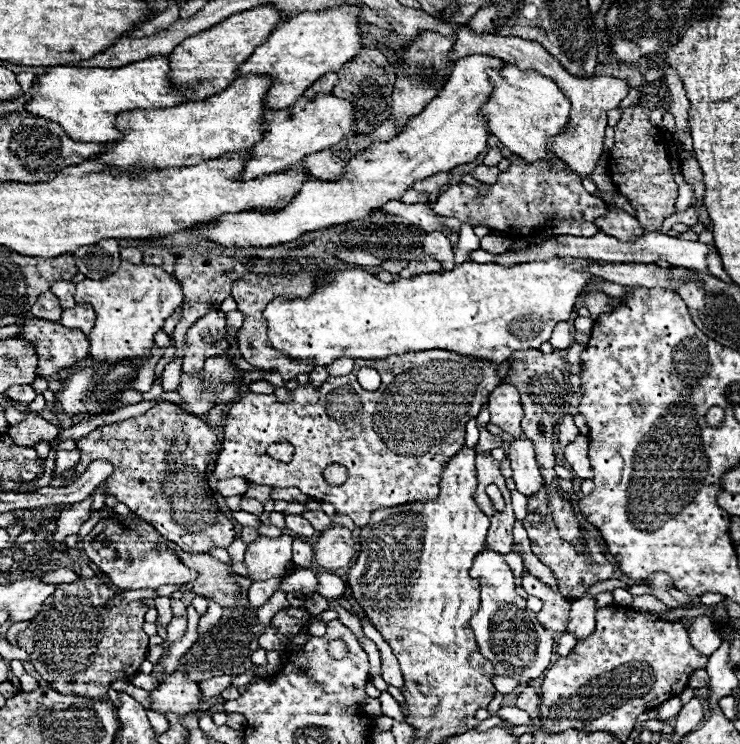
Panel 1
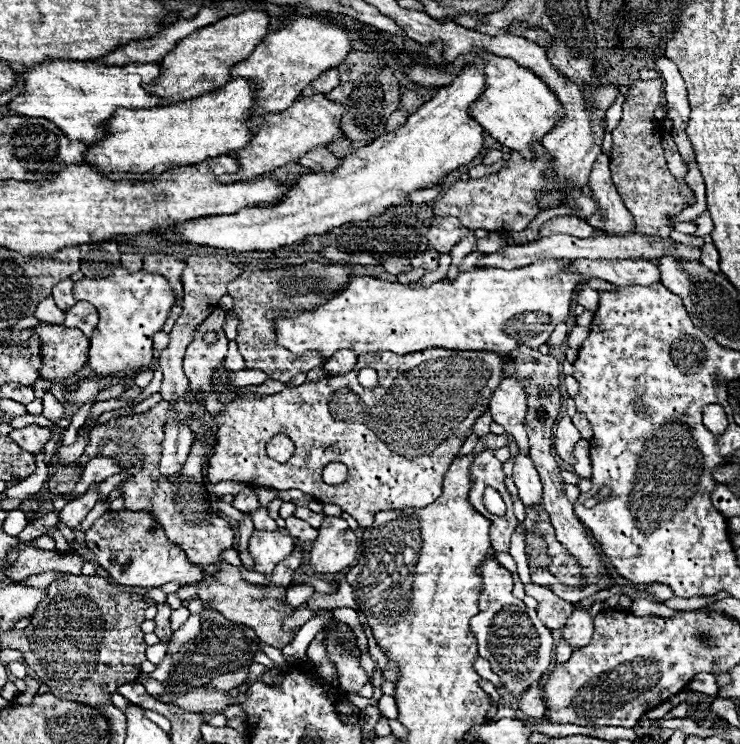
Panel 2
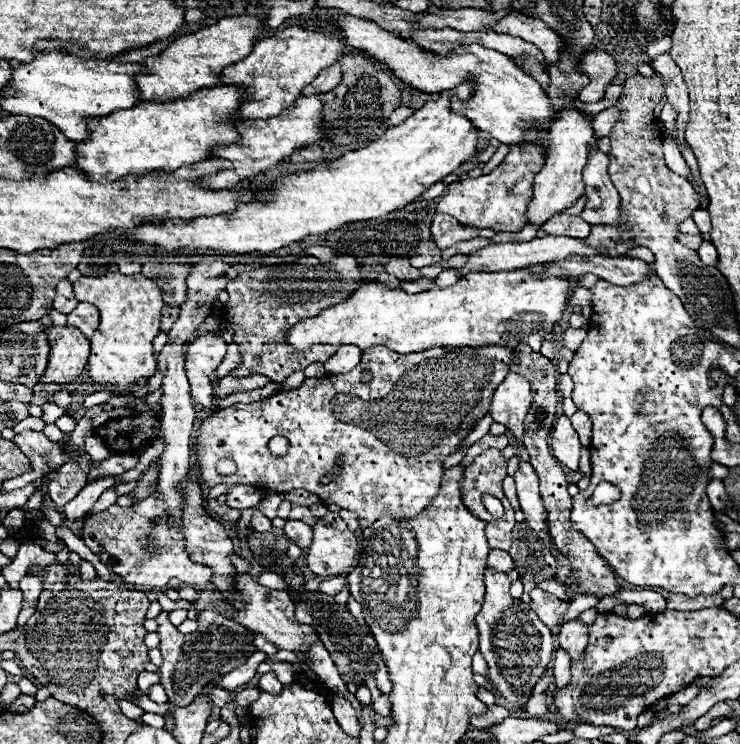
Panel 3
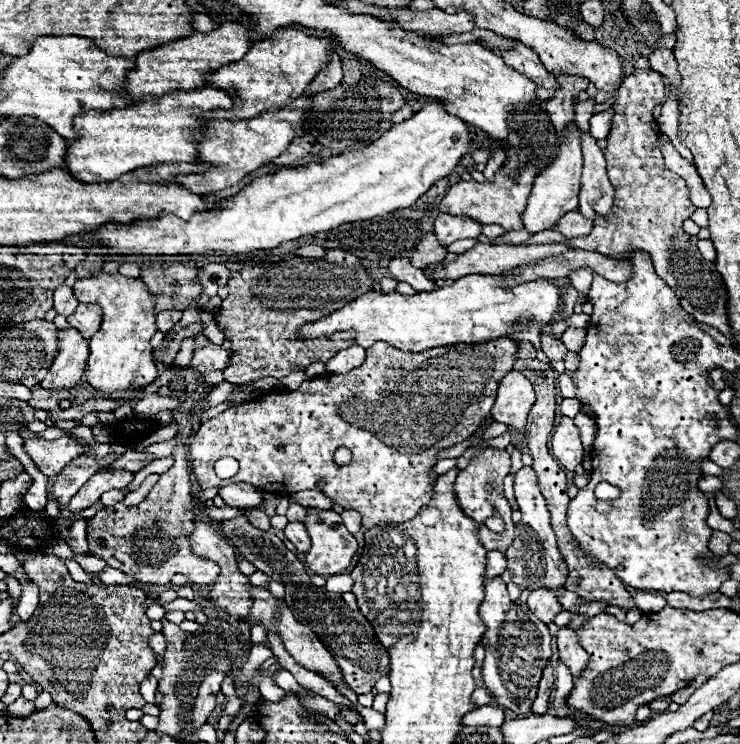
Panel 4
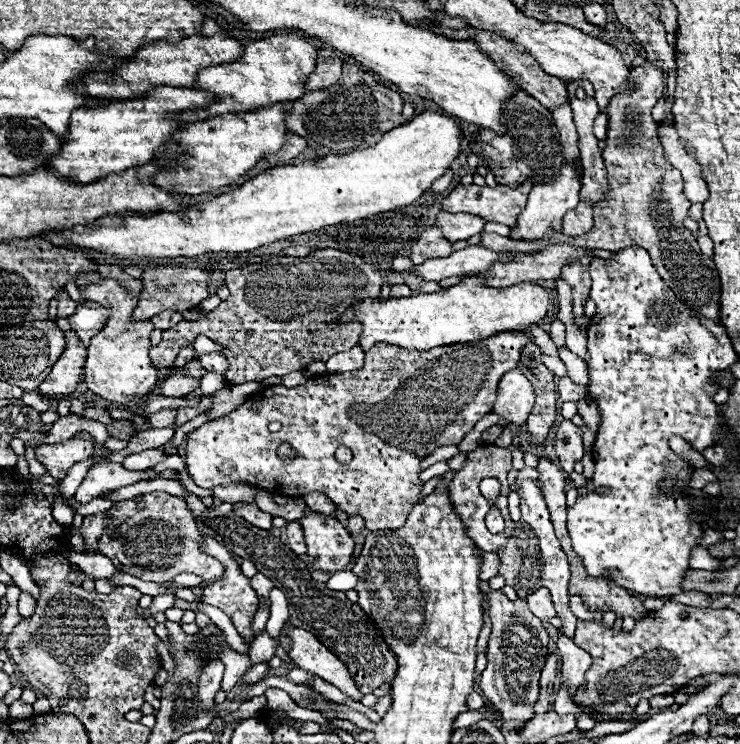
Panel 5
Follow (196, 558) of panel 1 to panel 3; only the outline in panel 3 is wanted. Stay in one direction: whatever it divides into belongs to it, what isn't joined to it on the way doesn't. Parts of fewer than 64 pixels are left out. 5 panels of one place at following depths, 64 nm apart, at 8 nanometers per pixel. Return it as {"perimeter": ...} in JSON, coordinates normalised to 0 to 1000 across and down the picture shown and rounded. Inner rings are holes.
{"perimeter":[[[319,772],[316,774],[316,790],[319,790],[319,798],[330,806],[330,817],[319,820],[314,812],[308,812],[303,806],[303,798],[295,796],[295,793],[273,793],[268,806],[265,806],[265,820],[273,823],[276,817],[295,817],[295,820],[300,820],[305,825],[305,831],[319,833],[319,836],[330,839],[332,844],[338,844],[341,849],[354,852],[376,874],[397,874],[397,876],[403,876],[405,868],[411,866],[414,868],[411,876],[414,876],[414,887],[416,887],[416,874],[430,860],[430,855],[419,847],[419,841],[400,839],[397,812],[392,809],[392,801],[389,801],[386,793],[365,793],[359,788],[351,788],[335,772]]]}

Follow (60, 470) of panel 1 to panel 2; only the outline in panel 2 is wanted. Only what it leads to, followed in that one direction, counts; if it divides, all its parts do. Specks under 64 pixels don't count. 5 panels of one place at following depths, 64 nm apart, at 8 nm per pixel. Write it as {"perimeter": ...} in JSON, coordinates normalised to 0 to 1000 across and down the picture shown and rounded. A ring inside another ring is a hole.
{"perimeter":[[[105,583],[105,591],[97,597],[97,599],[81,599],[78,608],[76,608],[76,621],[78,624],[100,624],[105,621],[105,616],[111,613],[114,608],[114,599],[116,599],[116,586],[119,583]]]}

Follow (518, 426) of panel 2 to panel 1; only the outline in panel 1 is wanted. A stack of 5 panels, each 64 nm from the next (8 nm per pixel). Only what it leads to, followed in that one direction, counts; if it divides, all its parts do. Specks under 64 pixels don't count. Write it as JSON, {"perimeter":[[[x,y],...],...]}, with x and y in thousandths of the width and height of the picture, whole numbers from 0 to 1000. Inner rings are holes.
{"perimeter":[[[676,516],[668,522],[668,527],[659,532],[659,546],[662,546],[662,570],[670,570],[689,586],[703,586],[703,565],[705,565],[705,543],[703,543],[703,530],[695,519],[689,516]]]}

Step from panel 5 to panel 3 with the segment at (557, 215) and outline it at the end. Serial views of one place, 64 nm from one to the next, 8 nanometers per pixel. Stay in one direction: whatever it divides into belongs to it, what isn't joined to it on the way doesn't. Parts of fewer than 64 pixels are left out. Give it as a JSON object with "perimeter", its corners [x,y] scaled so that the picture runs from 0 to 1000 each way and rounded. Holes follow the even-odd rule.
{"perimeter":[[[773,132],[773,140],[757,148],[754,161],[746,164],[741,177],[741,212],[735,226],[724,234],[722,247],[722,266],[714,274],[714,298],[732,304],[738,296],[751,290],[757,282],[770,280],[789,258],[789,242],[786,228],[795,220],[795,204],[797,199],[808,199],[808,185],[800,172],[800,159],[789,156],[778,140],[778,132]]]}

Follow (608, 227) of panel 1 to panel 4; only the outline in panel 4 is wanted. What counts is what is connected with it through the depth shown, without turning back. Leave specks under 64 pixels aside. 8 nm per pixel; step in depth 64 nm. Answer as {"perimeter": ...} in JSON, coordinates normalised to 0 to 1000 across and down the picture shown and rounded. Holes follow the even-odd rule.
{"perimeter":[[[792,180],[786,185],[789,231],[784,255],[784,288],[795,296],[824,290],[830,277],[830,250],[819,237],[819,212],[805,196],[805,185]]]}

